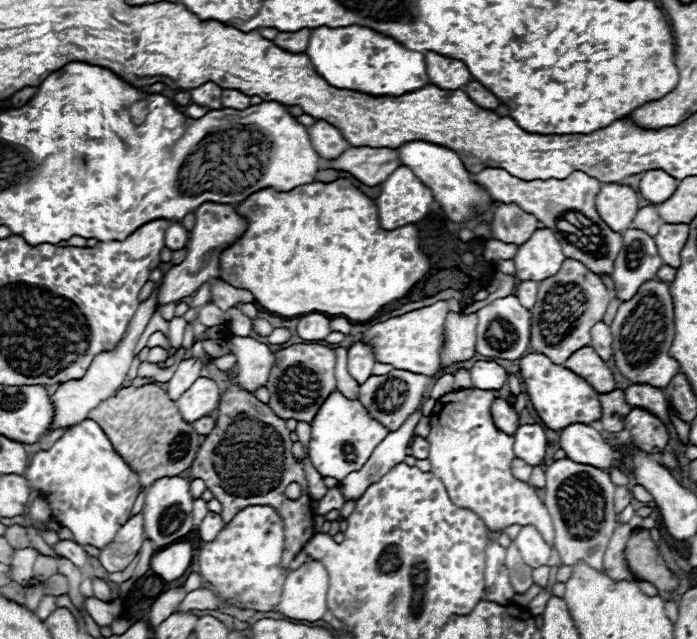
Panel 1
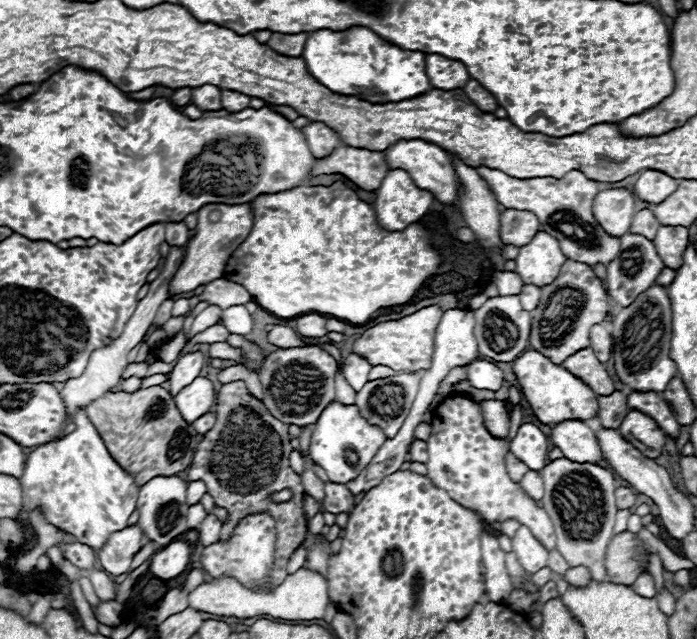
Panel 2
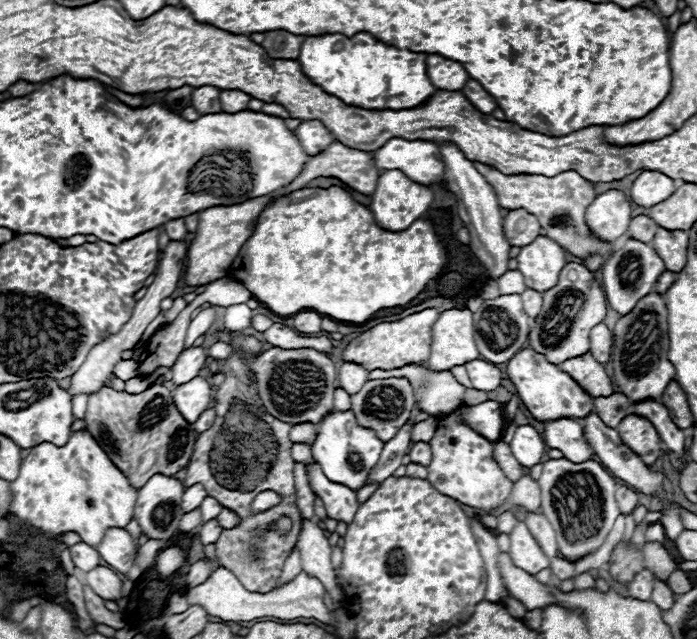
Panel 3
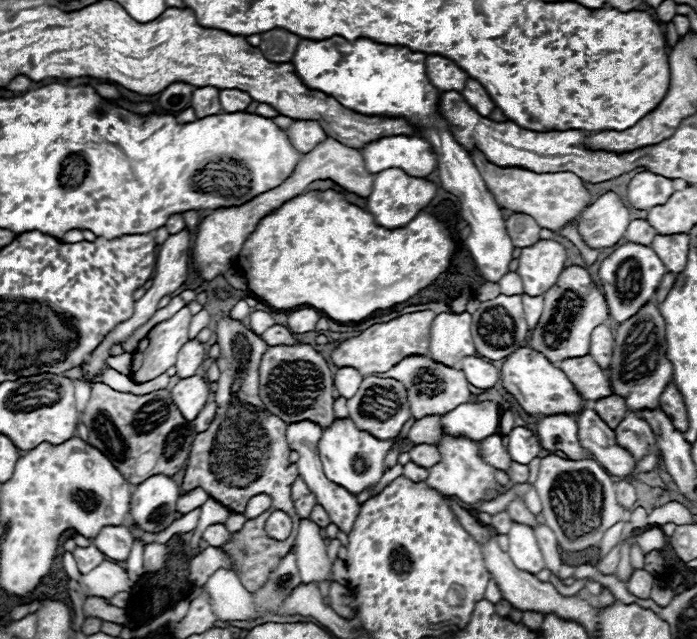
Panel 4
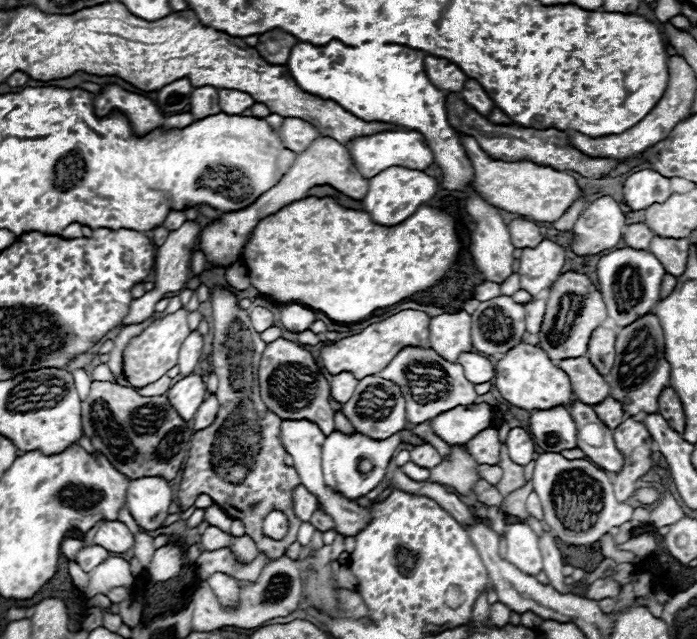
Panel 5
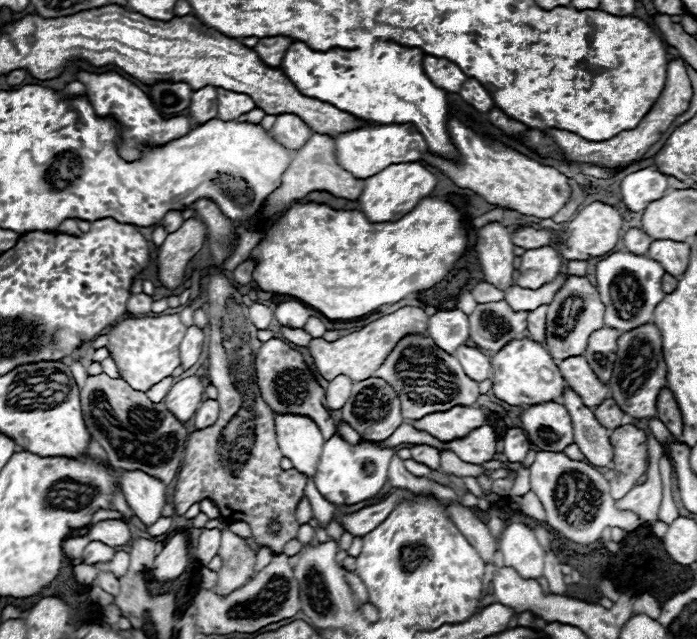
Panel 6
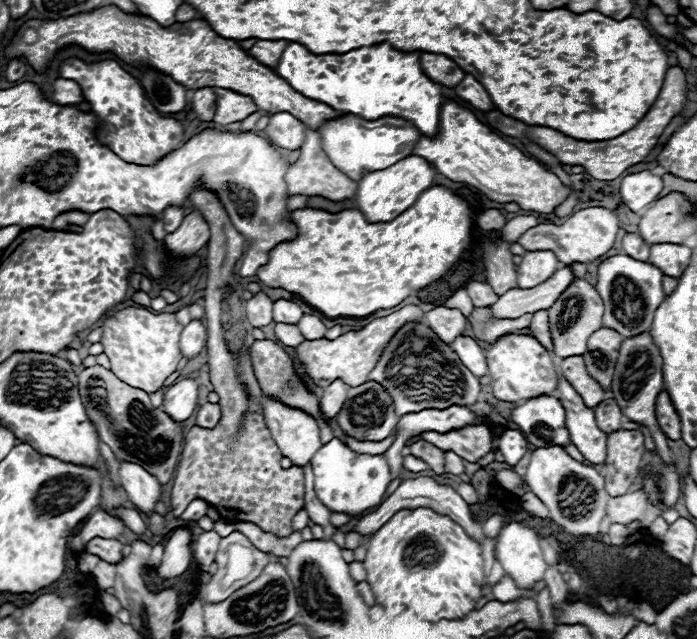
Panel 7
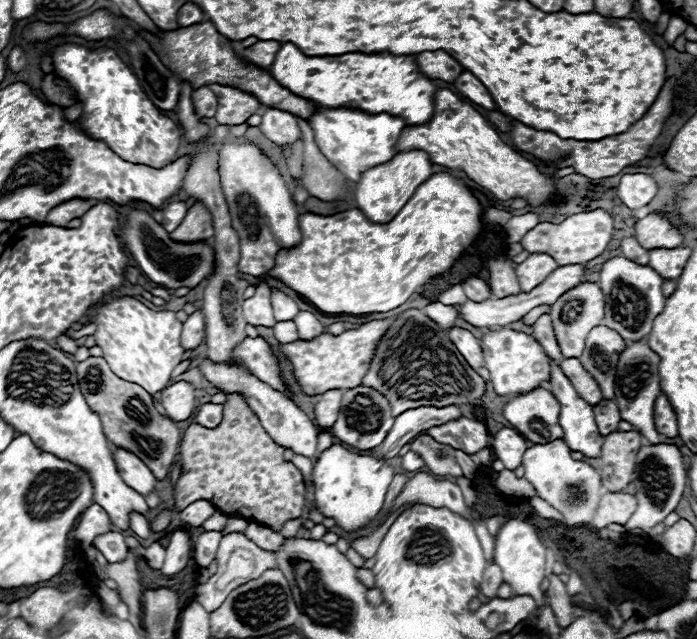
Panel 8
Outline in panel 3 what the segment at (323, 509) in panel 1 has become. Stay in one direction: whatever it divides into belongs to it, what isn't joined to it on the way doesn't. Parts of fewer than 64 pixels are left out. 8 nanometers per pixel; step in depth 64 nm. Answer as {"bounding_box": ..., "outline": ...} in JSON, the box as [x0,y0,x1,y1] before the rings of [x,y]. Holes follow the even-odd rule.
{"bounding_box":[306,464,358,524],"outline":[[[306,464],[308,466],[308,478],[312,482],[312,490],[322,498],[324,508],[330,518],[334,520],[344,520],[346,524],[352,522],[356,510],[358,510],[358,500],[356,492],[350,490],[348,486],[330,482],[318,464]]]}

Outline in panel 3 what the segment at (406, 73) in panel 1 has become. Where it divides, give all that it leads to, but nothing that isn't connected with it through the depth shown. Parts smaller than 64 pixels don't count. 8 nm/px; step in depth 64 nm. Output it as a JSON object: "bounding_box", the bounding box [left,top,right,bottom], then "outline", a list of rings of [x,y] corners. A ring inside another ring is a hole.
{"bounding_box":[298,32,436,108],"outline":[[[358,32],[354,36],[346,34],[322,34],[308,36],[302,42],[298,62],[302,72],[328,94],[342,98],[346,104],[358,104],[366,108],[412,108],[426,102],[436,88],[426,76],[426,56],[424,52],[400,50],[396,46],[376,40],[368,32]]]}

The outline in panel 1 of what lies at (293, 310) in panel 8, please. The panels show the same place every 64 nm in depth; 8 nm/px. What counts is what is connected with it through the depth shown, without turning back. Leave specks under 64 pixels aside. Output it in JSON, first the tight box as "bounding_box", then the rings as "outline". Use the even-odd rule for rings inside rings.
{"bounding_box":[298,312,332,340],"outline":[[[310,312],[298,318],[298,336],[302,340],[324,340],[332,330],[330,330],[330,316],[322,312]]]}

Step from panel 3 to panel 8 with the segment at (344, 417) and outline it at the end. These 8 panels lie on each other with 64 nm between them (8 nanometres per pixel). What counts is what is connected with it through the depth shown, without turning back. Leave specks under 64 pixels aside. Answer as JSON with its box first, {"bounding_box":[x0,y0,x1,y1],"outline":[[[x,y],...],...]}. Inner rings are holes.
{"bounding_box":[314,442,394,532],"outline":[[[334,442],[320,454],[314,466],[314,496],[326,518],[336,518],[338,526],[348,532],[360,532],[378,516],[384,506],[384,496],[394,478],[392,466],[380,458],[356,454]]]}

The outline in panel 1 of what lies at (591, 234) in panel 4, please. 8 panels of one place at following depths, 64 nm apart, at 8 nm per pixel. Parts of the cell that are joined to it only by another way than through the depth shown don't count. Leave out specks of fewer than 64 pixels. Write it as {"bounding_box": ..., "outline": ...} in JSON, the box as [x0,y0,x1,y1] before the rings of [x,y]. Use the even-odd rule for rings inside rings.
{"bounding_box":[596,184,638,232],"outline":[[[604,184],[596,196],[596,210],[612,230],[624,232],[638,212],[638,192],[628,184]]]}

